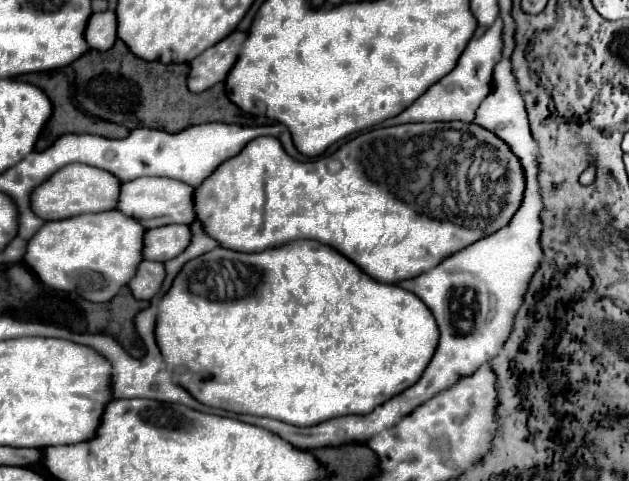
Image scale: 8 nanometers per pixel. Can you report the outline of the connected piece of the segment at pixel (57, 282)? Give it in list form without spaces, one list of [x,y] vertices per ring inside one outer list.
[[[116,211],[76,215],[60,221],[46,221],[28,241],[22,263],[40,283],[56,291],[76,291],[80,297],[104,303],[136,273],[142,261],[144,227]]]

